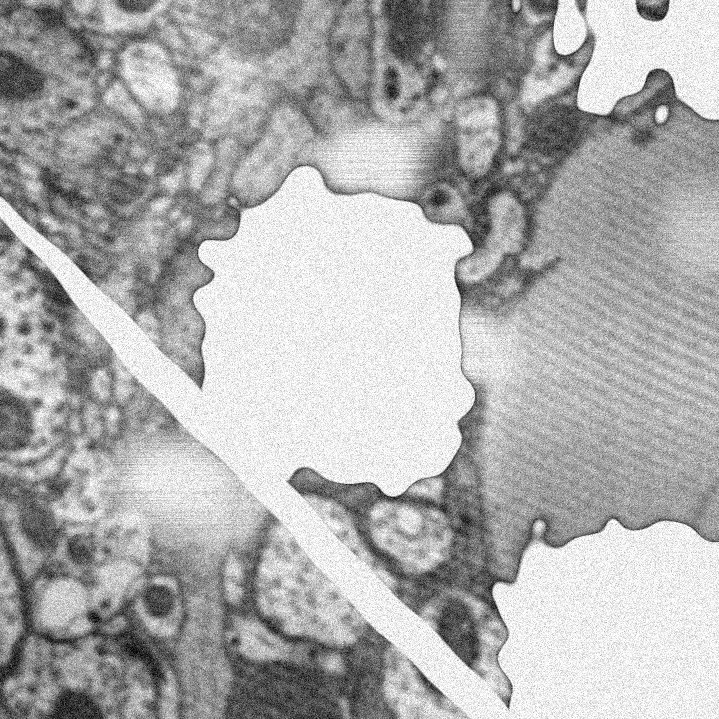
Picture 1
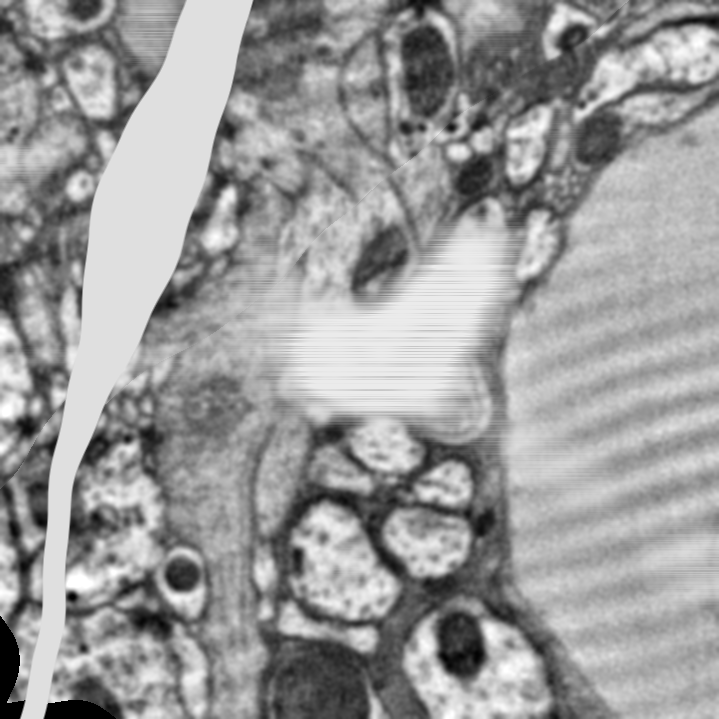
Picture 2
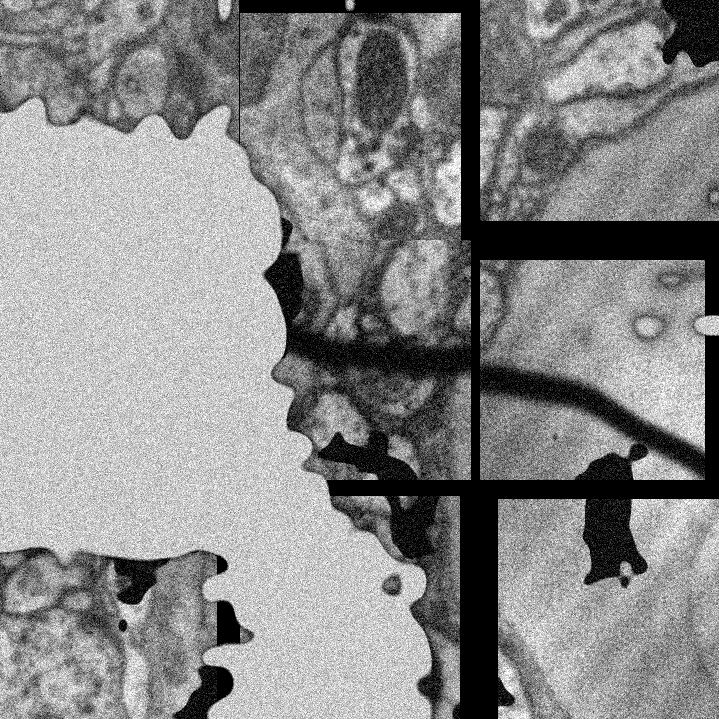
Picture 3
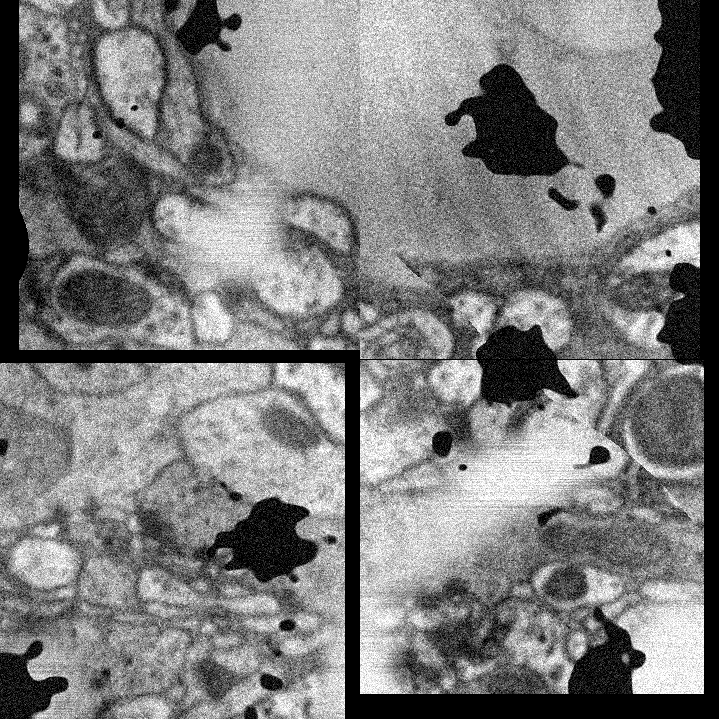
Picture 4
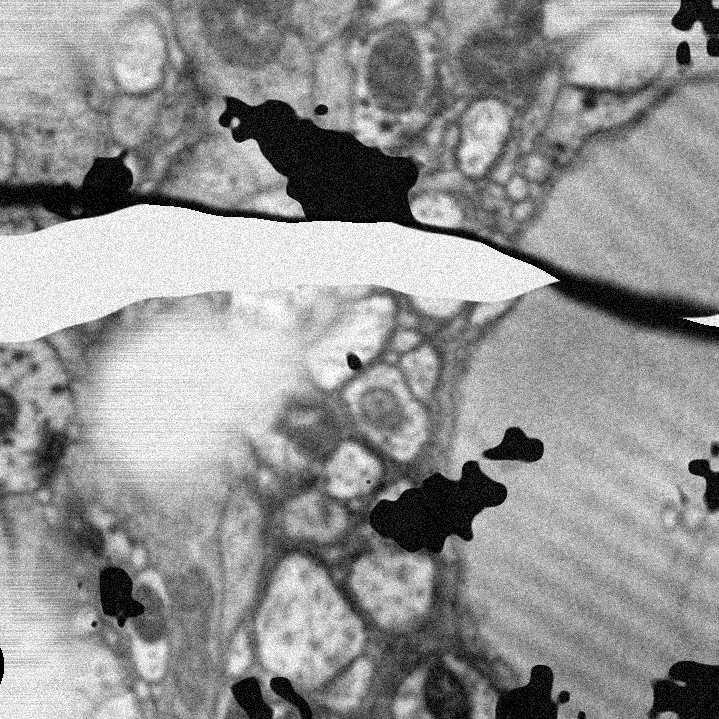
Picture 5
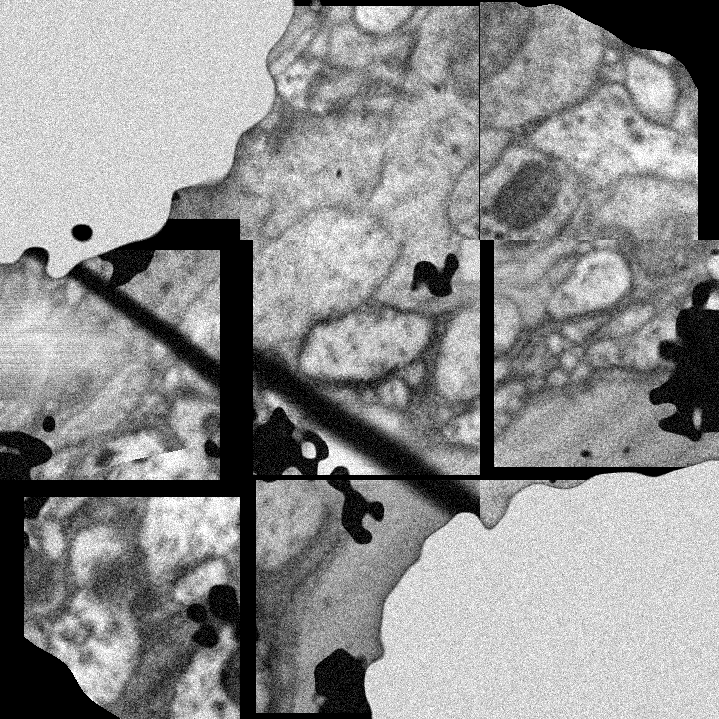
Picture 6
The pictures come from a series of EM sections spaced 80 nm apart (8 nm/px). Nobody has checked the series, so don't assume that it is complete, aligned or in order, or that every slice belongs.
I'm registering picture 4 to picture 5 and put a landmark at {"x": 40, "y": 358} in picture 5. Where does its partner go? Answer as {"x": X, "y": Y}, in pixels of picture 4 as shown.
{"x": 304, "y": 699}

